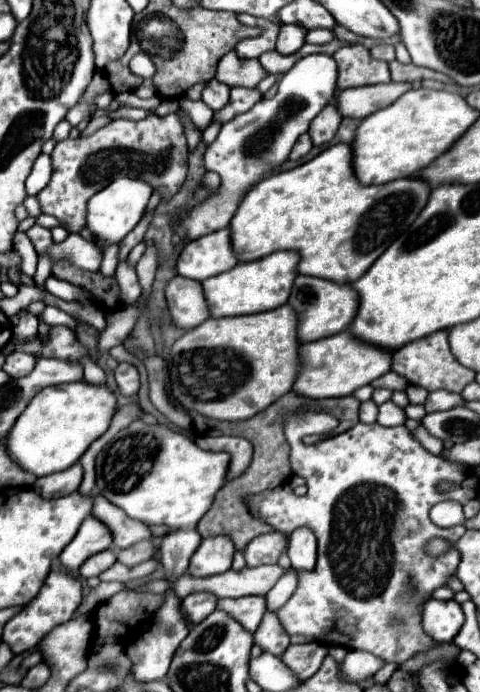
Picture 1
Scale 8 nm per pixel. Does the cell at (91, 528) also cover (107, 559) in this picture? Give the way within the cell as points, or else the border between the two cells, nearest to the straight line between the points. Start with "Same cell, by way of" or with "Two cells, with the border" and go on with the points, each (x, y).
Two cells, with the border (76, 573), (88, 557), (100, 553), (100, 551), (113, 549)

